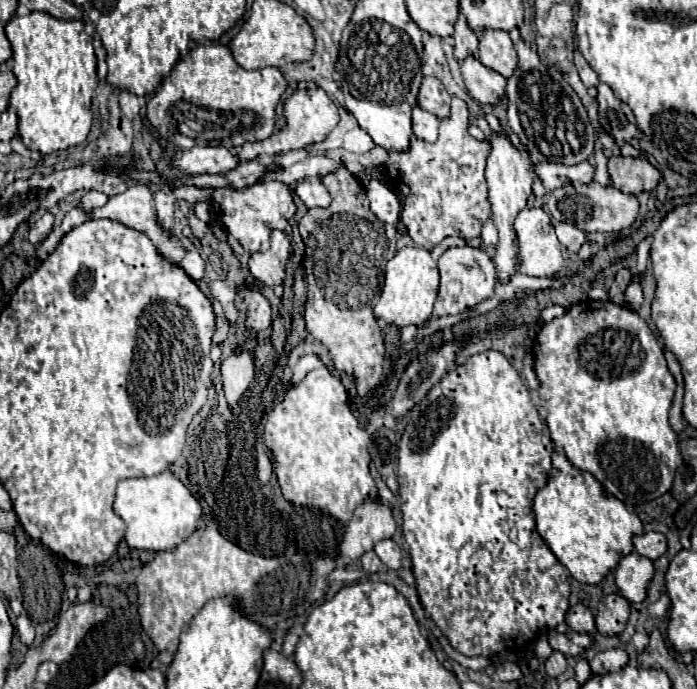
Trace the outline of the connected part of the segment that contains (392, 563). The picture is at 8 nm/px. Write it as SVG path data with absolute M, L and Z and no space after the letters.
M382 539L374 545L376 555L380 561L390 569L400 569L400 547L392 539Z

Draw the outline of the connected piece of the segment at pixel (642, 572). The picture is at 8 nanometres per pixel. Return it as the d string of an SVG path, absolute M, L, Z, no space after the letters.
M638 553L622 557L616 567L616 585L620 589L620 595L630 603L646 601L652 575L654 567L650 559L638 557Z

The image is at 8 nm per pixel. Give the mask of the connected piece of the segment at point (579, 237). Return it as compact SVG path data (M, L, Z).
M558 223L556 225L556 235L558 241L568 249L568 251L578 251L582 247L582 243L586 241L586 235L574 227L574 225L566 225L566 223Z

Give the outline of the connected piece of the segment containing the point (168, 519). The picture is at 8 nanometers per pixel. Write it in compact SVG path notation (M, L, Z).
M164 471L154 477L126 479L118 483L114 513L126 523L124 541L130 549L148 549L148 551L172 551L186 537L196 531L196 525L202 515L198 499L176 479L170 471Z

